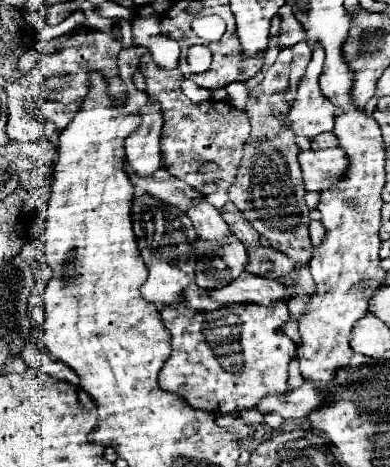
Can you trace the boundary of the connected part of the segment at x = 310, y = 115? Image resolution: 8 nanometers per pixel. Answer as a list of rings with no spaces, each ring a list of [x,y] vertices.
[[[313,44],[313,58],[299,82],[297,98],[285,118],[297,136],[315,138],[321,132],[333,130],[335,120],[335,104],[323,96],[319,88],[319,76],[323,70],[323,48],[321,44]]]

